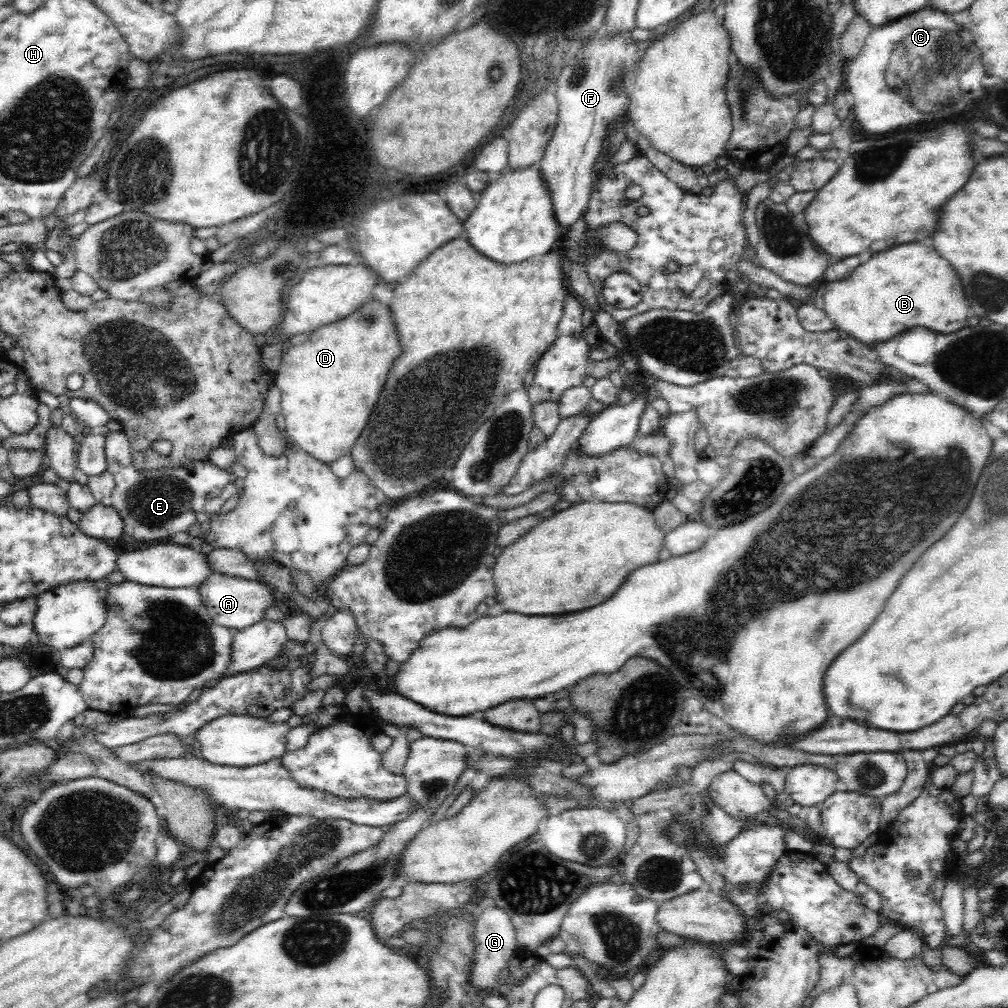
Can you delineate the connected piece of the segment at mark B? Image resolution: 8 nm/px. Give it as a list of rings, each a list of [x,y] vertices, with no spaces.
[[[899,244],[896,248],[872,256],[870,262],[858,266],[850,276],[827,281],[822,285],[820,302],[820,307],[833,322],[834,328],[847,332],[856,340],[872,347],[882,345],[914,326],[926,326],[942,334],[956,332],[966,326],[968,318],[968,304],[952,268],[932,248],[918,244]]]

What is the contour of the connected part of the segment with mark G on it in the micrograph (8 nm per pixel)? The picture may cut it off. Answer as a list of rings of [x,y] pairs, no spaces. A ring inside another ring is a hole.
[[[487,908],[476,916],[473,928],[473,955],[468,971],[467,983],[480,993],[488,993],[492,988],[498,988],[498,978],[518,949],[515,930],[506,914],[499,908]]]

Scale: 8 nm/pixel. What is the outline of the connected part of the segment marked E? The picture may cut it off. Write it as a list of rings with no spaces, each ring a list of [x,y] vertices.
[[[111,432],[105,436],[105,467],[114,477],[112,507],[124,521],[124,535],[138,540],[168,538],[177,532],[184,532],[194,524],[195,516],[205,502],[220,496],[230,483],[227,469],[214,466],[207,459],[200,459],[178,468],[144,470],[138,474],[133,467],[132,443],[124,432]]]

